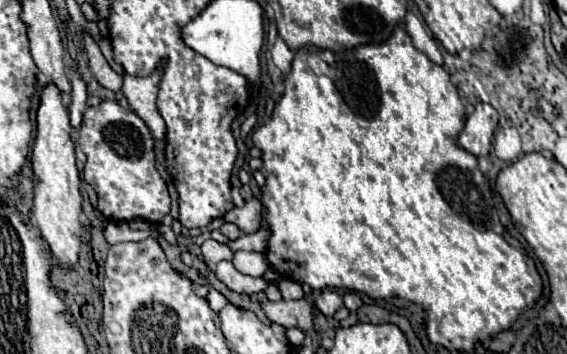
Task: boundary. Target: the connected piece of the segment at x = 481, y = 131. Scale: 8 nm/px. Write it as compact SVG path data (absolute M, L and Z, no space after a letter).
M478 103L468 115L464 129L458 135L458 145L472 155L488 155L494 129L498 125L498 113L488 103Z

